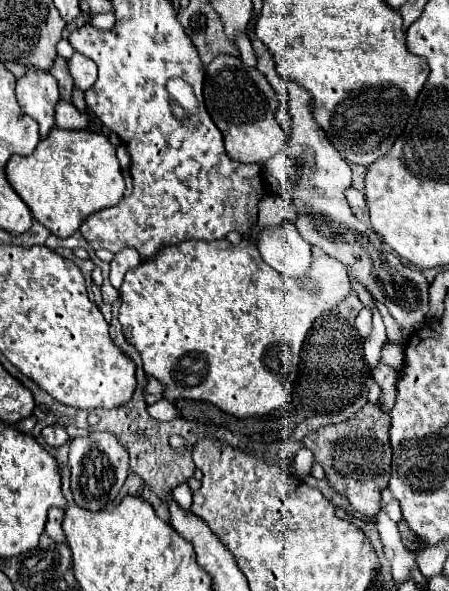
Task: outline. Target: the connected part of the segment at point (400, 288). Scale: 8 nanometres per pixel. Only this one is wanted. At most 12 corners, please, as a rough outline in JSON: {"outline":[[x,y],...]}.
{"outline":[[295,81],[287,155],[297,231],[347,265],[407,331],[429,283],[349,209],[351,167]]}

